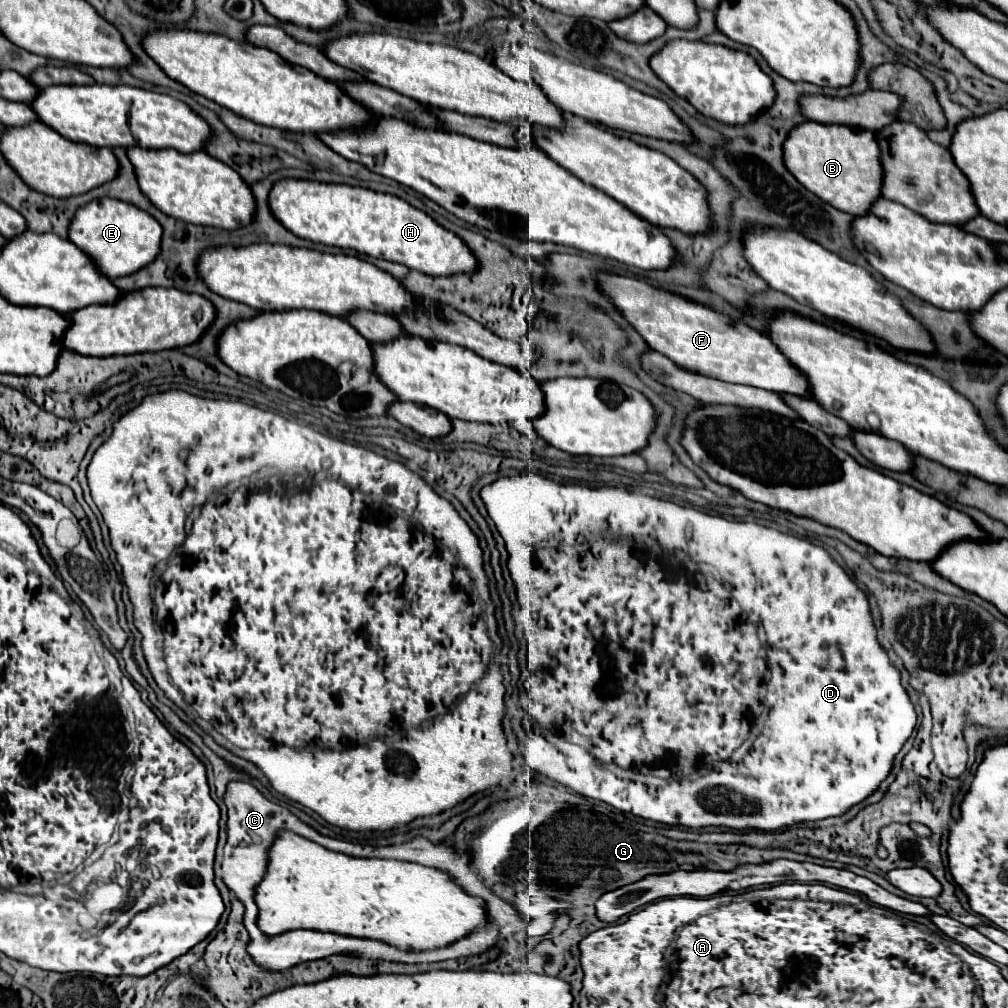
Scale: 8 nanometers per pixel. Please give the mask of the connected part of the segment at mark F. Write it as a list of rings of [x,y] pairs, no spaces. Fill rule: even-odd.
[[[600,274],[598,282],[602,292],[622,310],[624,318],[640,332],[648,346],[668,356],[682,368],[704,372],[704,376],[716,376],[718,380],[732,384],[746,384],[768,392],[812,398],[806,376],[792,366],[792,362],[768,336],[760,334],[748,324],[740,320],[734,322],[716,310],[654,288],[638,278]]]

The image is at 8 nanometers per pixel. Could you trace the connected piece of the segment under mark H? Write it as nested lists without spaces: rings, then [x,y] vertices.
[[[280,180],[270,192],[270,208],[290,232],[318,244],[354,248],[356,252],[398,262],[430,276],[452,276],[478,270],[476,256],[460,236],[392,194],[348,184]]]

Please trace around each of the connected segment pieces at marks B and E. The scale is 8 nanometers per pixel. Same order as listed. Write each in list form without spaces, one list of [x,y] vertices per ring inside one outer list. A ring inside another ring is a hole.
[[[804,122],[788,134],[784,144],[784,164],[810,192],[816,192],[824,202],[852,216],[864,216],[864,212],[872,208],[874,200],[880,198],[884,170],[880,144],[876,134],[870,130]]]
[[[100,198],[92,200],[80,212],[76,212],[76,220],[72,220],[70,240],[82,248],[96,266],[108,274],[108,278],[120,278],[126,274],[134,274],[136,270],[148,266],[148,262],[156,260],[160,254],[162,242],[162,226],[148,212],[136,208],[130,202],[122,202],[116,198]]]

